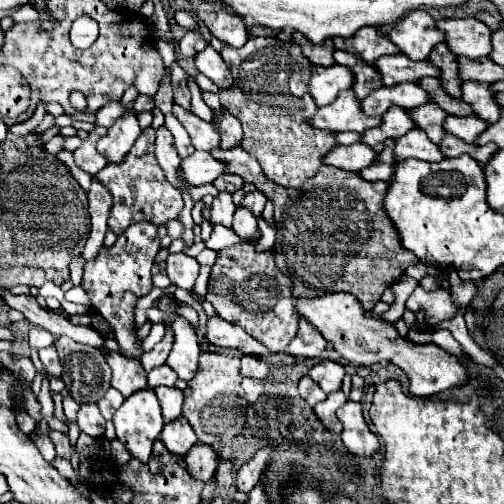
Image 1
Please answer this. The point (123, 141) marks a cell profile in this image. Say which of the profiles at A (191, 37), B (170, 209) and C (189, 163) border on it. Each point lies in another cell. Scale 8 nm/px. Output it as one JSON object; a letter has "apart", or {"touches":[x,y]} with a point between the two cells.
{"A":"apart","B":{"touches":[126,154]},"C":"apart"}

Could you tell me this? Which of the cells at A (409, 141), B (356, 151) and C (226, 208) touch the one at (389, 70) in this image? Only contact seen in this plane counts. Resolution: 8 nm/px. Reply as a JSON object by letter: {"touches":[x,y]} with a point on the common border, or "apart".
{"A":"apart","B":"apart","C":"apart"}

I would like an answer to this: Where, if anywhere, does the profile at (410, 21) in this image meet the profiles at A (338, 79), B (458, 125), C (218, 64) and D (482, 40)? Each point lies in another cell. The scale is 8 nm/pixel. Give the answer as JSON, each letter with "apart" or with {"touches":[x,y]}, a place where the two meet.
{"A":"apart","B":"apart","C":"apart","D":{"touches":[440,31]}}

